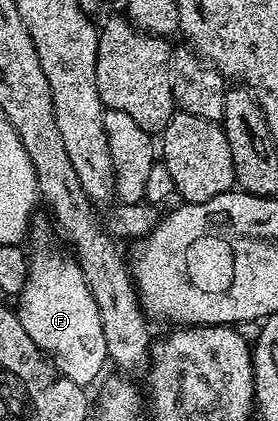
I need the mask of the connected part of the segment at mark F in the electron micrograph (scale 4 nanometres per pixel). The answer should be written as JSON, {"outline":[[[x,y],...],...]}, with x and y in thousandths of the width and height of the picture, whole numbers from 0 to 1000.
{"outline":[[[133,508],[112,525],[112,570],[119,561],[133,582],[119,599],[112,589],[97,670],[68,705],[76,732],[58,734],[58,746],[112,812],[126,812],[223,893],[255,898],[273,912],[320,917],[392,855],[371,765],[356,765],[356,727],[342,727],[342,708],[273,615],[245,596],[216,599],[173,580],[194,544],[165,523]]]}

